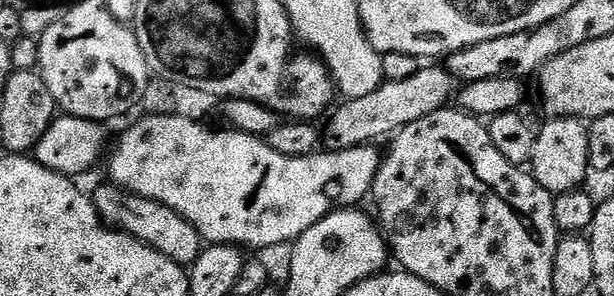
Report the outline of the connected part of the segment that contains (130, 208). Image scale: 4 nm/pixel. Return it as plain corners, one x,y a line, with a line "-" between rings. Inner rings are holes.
104,182
91,192
91,199
97,205
97,213
105,221
108,227
126,232
129,236
134,236
139,242
159,250
167,258
171,258
175,263
182,266
191,266
199,258
203,247
201,235
175,210
163,206
158,200
144,200
142,196
135,196
131,192
126,192
123,188
118,188
112,182

